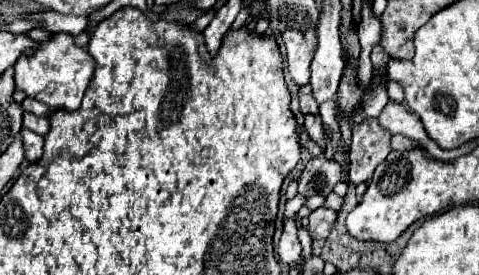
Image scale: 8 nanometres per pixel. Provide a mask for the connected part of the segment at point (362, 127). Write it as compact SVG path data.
M367 118L361 124L353 126L351 142L351 170L349 180L353 184L369 182L375 168L391 152L391 134L381 128L377 118Z

